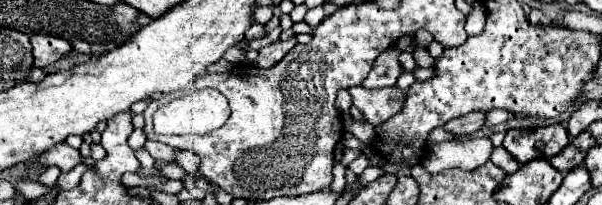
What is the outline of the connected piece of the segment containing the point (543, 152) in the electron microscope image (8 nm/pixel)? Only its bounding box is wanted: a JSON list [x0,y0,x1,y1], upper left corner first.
[503,124,569,164]

